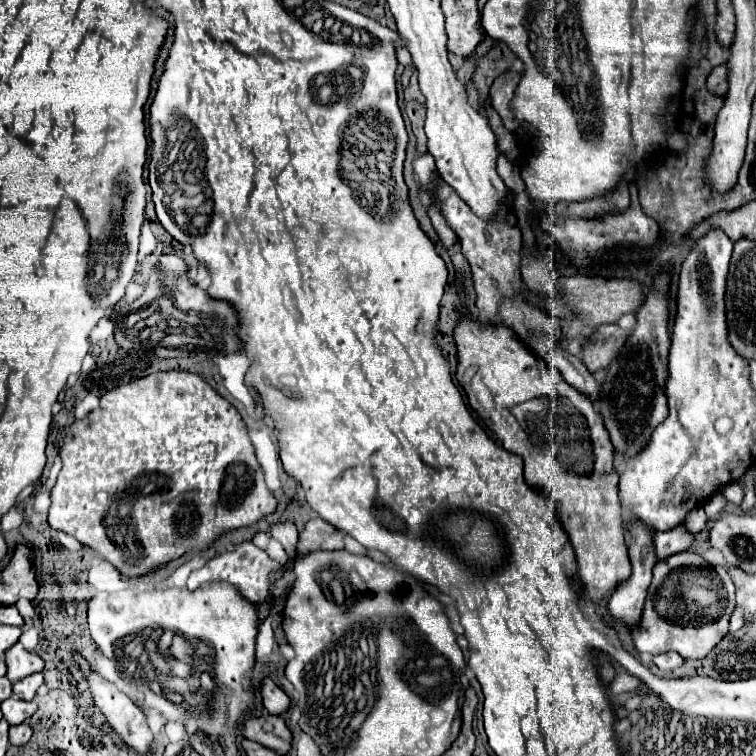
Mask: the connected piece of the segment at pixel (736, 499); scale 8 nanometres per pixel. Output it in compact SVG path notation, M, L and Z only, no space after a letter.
M730 484L730 486L726 486L724 490L722 490L722 494L726 496L726 500L730 500L732 504L740 504L742 502L742 488L740 488L740 484Z

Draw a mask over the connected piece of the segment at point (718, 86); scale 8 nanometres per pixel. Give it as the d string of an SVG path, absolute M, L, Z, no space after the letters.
M722 64L710 72L708 92L714 92L716 96L724 96L728 92L728 68L726 68L726 64Z

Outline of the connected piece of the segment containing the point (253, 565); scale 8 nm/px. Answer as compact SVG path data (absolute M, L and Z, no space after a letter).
M242 542L242 544L238 544L238 548L234 552L224 552L220 556L214 556L200 570L194 570L188 576L188 590L198 590L206 582L222 580L222 582L228 582L230 586L234 586L244 600L250 600L252 604L256 604L256 602L266 600L268 576L270 576L270 572L274 572L278 568L282 568L282 564L270 560L258 546L254 546L252 542Z

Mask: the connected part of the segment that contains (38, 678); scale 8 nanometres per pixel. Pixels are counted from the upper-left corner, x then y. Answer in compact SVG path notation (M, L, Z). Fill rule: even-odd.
M30 674L18 682L14 682L14 696L20 700L32 700L36 696L36 690L44 684L42 674Z

